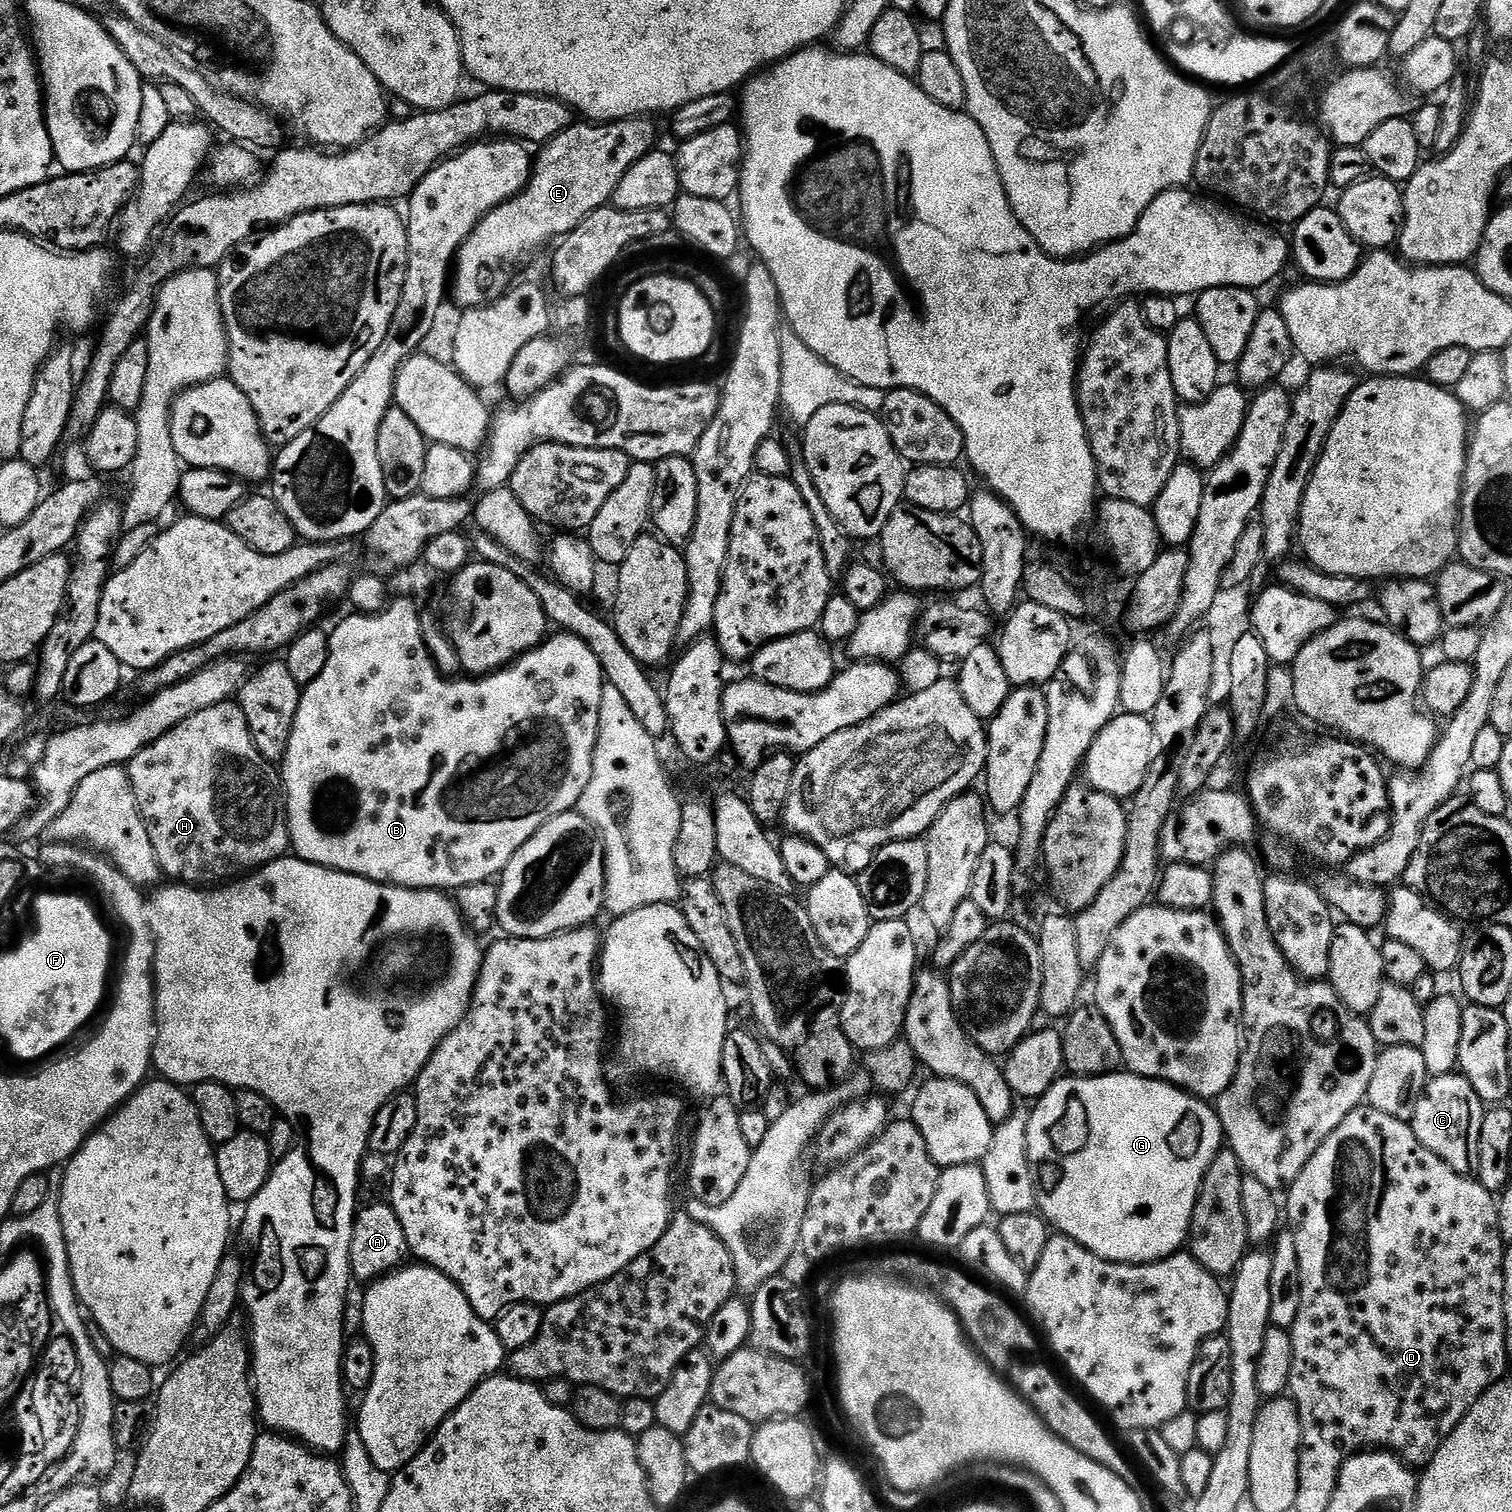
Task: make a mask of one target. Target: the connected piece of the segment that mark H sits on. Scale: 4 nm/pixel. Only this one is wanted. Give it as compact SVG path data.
M229 702L210 706L210 710L198 710L198 714L190 714L186 722L174 726L174 730L158 738L150 746L146 746L133 760L126 765L130 786L137 799L137 808L144 819L146 830L149 831L151 845L157 855L158 866L169 881L179 882L189 886L220 886L231 882L253 870L263 868L273 860L281 859L289 851L290 837L288 835L288 809L282 787L282 776L277 765L271 764L262 754L258 754L258 746L254 746L254 738L250 726L246 722L246 714L239 703Z

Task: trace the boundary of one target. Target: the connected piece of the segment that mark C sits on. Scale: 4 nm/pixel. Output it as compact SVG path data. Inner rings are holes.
M1462 1074L1433 1076L1424 1086L1424 1092L1416 1100L1411 1118L1412 1129L1422 1146L1430 1150L1450 1170L1459 1176L1469 1175L1474 1168L1474 1120L1472 1124L1474 1093L1470 1082Z

